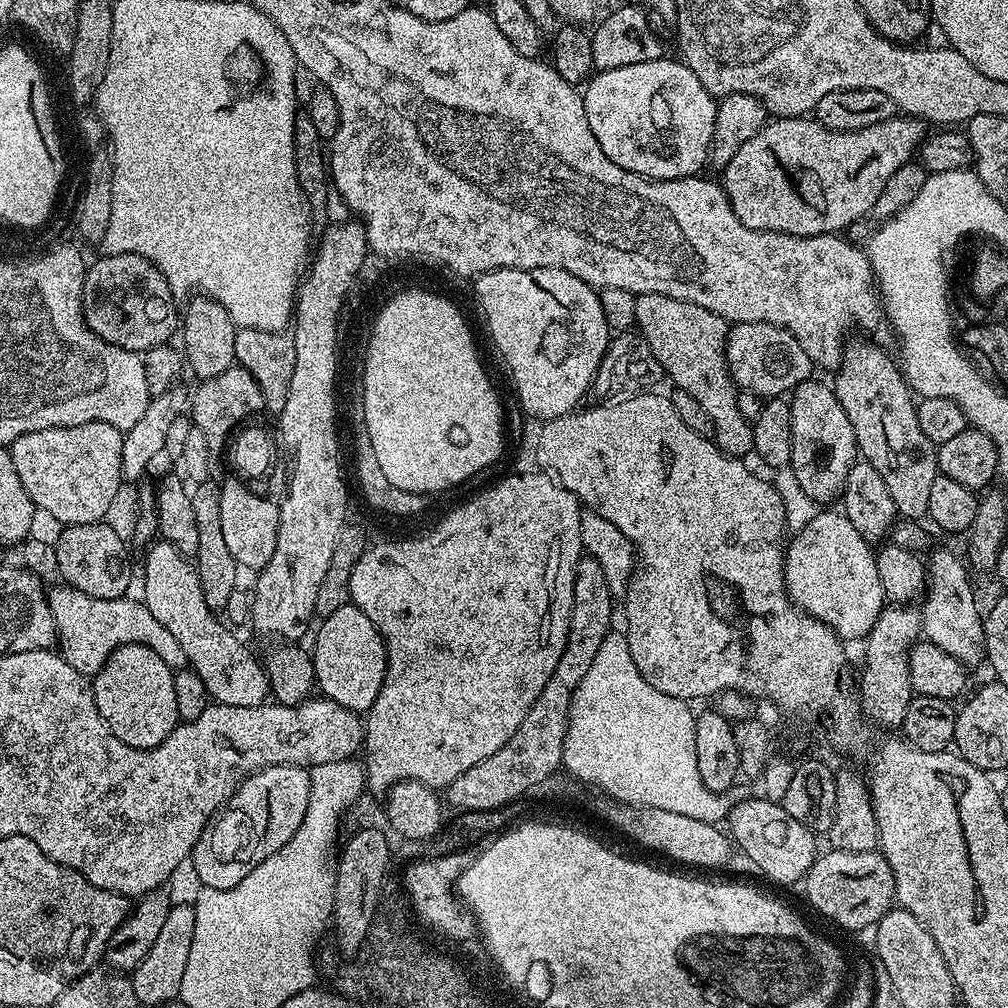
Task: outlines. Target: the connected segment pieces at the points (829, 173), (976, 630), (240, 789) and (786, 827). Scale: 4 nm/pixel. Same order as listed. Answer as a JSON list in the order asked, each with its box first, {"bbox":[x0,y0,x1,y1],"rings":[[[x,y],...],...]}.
[{"bbox":[722,114,926,236],"rings":[[[903,114],[891,116],[886,122],[866,126],[857,132],[835,132],[826,126],[822,126],[814,118],[801,118],[798,116],[772,118],[769,119],[762,130],[758,130],[758,134],[754,134],[754,138],[742,142],[742,146],[738,146],[734,158],[730,158],[728,165],[722,169],[722,176],[724,176],[722,187],[725,194],[728,195],[728,201],[734,210],[734,214],[738,214],[738,220],[742,222],[742,226],[750,226],[750,230],[755,232],[781,232],[791,236],[840,234],[845,231],[843,228],[850,227],[855,220],[860,220],[863,216],[867,217],[871,213],[874,202],[878,202],[878,194],[882,194],[882,189],[894,174],[894,170],[898,170],[904,164],[909,163],[917,155],[920,145],[926,139],[924,128],[926,128],[925,121],[919,120],[915,116],[905,116]]]},{"bbox":[922,552,985,666],"rings":[[[935,552],[926,560],[926,595],[922,600],[923,639],[946,650],[946,654],[961,664],[973,666],[985,659],[984,616],[982,609],[976,605],[976,592],[968,577],[969,569],[961,553],[959,556],[956,552]]]},{"bbox":[190,764,310,890],"rings":[[[275,764],[269,768],[263,768],[252,776],[247,776],[236,787],[236,793],[228,799],[228,803],[212,817],[212,821],[202,830],[198,842],[194,846],[190,857],[190,865],[196,871],[196,876],[203,887],[214,890],[230,890],[230,886],[238,886],[258,862],[270,858],[290,838],[294,838],[294,830],[302,826],[302,818],[306,818],[306,802],[310,802],[310,778],[309,769],[299,768],[296,764]]]},{"bbox":[726,798,817,885],"rings":[[[757,798],[733,803],[732,811],[726,817],[726,824],[732,827],[731,839],[735,847],[748,855],[748,860],[768,880],[776,884],[799,885],[815,862],[817,833],[802,826],[784,809],[783,803]]]}]

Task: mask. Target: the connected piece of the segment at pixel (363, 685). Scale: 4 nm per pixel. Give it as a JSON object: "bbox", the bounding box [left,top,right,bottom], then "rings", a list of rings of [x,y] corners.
{"bbox":[310,602,388,713],"rings":[[[351,602],[323,617],[319,623],[316,641],[310,647],[319,695],[338,702],[338,706],[346,706],[351,712],[367,713],[374,706],[374,698],[378,698],[378,690],[382,690],[388,665],[388,652],[384,649],[380,631]]]}

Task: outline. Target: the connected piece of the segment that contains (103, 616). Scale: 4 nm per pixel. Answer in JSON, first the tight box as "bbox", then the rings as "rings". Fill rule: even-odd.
{"bbox":[47,587,185,678],"rings":[[[59,587],[47,593],[48,609],[52,611],[56,623],[58,651],[70,666],[74,666],[74,670],[78,670],[78,674],[89,678],[95,676],[112,651],[127,644],[141,644],[154,650],[154,654],[158,654],[158,658],[162,658],[162,662],[174,670],[185,667],[182,646],[178,646],[174,634],[170,634],[170,630],[166,630],[166,626],[162,626],[154,614],[150,614],[143,599],[128,600],[127,595],[113,600],[94,598],[82,594],[82,590],[77,588]]]}

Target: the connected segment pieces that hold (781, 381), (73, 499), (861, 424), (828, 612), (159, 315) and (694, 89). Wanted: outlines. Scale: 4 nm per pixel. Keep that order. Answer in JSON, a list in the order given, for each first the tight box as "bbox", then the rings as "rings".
[{"bbox":[726,322,814,398],"rings":[[[766,322],[732,324],[726,342],[726,362],[737,389],[753,392],[761,398],[783,397],[814,372],[812,360],[806,350],[802,350],[798,338],[794,338],[790,330]]]},{"bbox":[10,422,124,525],"rings":[[[86,422],[69,428],[47,428],[22,434],[10,446],[14,470],[41,513],[53,516],[57,525],[98,524],[112,508],[122,474],[124,433],[106,422]]]},{"bbox":[834,339,938,521],"rings":[[[849,339],[835,373],[834,391],[842,410],[846,410],[846,418],[850,418],[850,426],[854,426],[859,455],[882,474],[897,513],[905,520],[919,521],[928,515],[930,486],[938,475],[937,445],[922,434],[914,393],[904,379],[901,365],[893,357],[892,360],[884,349],[868,340]]]},{"bbox":[784,510,886,641],"rings":[[[832,510],[817,511],[814,522],[810,522],[810,526],[795,533],[787,541],[784,553],[784,589],[800,611],[807,612],[809,616],[827,624],[841,640],[863,641],[870,634],[874,622],[878,622],[878,614],[882,614],[886,606],[882,578],[878,578],[876,552],[873,545],[866,538],[862,538],[858,530],[854,530],[854,522],[850,522],[850,518],[846,518],[843,511],[828,511]]]},{"bbox":[84,254,178,354],"rings":[[[138,254],[101,255],[100,260],[87,265],[84,282],[84,321],[95,336],[137,354],[149,352],[154,346],[169,343],[178,332],[177,297],[173,296],[162,270]]]},{"bbox":[582,58,717,180],"rings":[[[661,58],[654,62],[634,62],[630,66],[618,66],[618,70],[597,71],[592,79],[587,81],[582,92],[586,106],[586,122],[590,122],[590,130],[594,130],[594,138],[598,138],[598,146],[602,146],[602,150],[606,150],[606,158],[610,158],[610,162],[614,162],[634,174],[647,176],[650,180],[677,180],[683,176],[695,176],[703,173],[705,171],[704,164],[706,168],[710,160],[712,139],[714,138],[717,97],[710,95],[706,86],[702,86],[702,82],[698,82],[694,70],[690,70],[683,59],[668,59]]]}]

